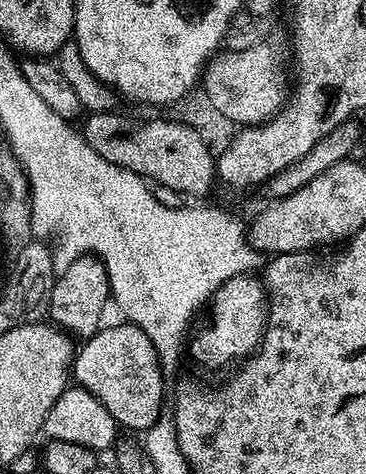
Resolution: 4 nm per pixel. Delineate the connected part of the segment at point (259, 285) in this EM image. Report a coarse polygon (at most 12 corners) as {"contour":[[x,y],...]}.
{"contour":[[250,273],[221,284],[211,323],[190,335],[203,370],[250,358],[263,341],[266,286]]}

